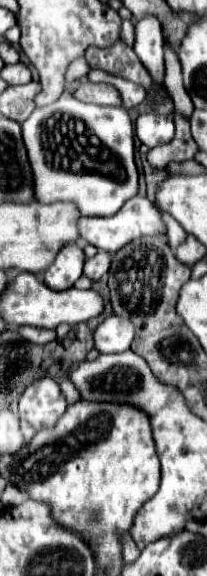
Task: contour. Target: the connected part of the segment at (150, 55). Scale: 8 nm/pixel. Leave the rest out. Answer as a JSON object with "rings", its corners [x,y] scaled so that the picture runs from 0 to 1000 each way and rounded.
{"rings":[[[700,28],[652,42],[652,94],[729,125],[749,146],[787,142],[787,52],[778,38],[749,28]]]}

